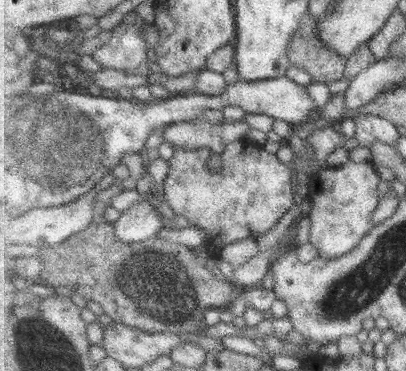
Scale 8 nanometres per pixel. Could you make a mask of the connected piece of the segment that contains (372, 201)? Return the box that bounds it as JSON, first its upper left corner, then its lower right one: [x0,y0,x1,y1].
[309,162,383,259]

